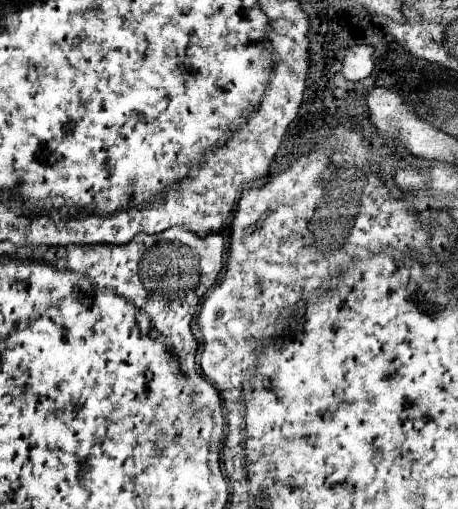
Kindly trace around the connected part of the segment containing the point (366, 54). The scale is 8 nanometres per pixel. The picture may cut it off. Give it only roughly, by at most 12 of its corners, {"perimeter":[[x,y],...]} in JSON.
{"perimeter":[[353,46],[343,60],[347,80],[373,72],[373,48]]}

